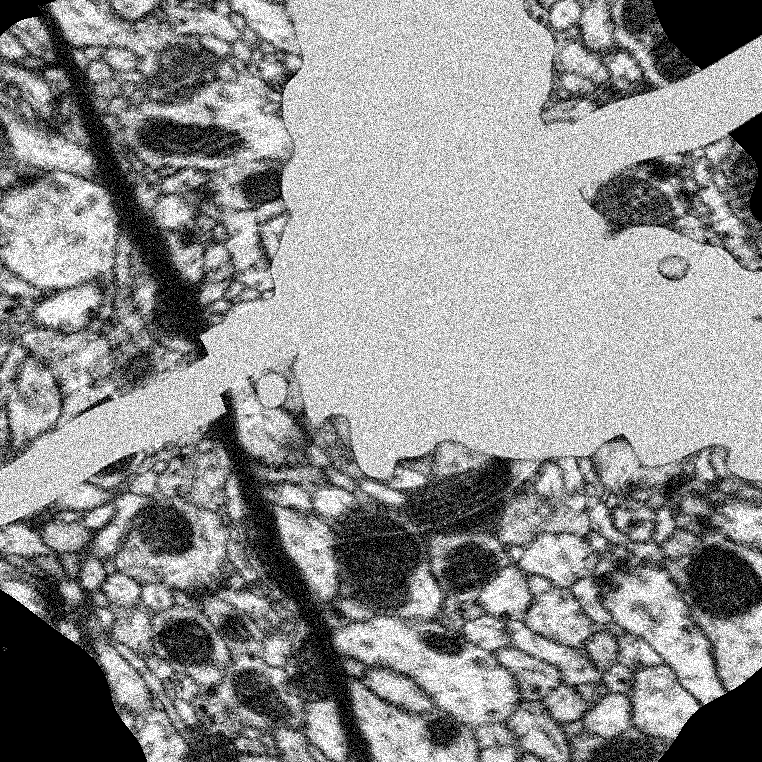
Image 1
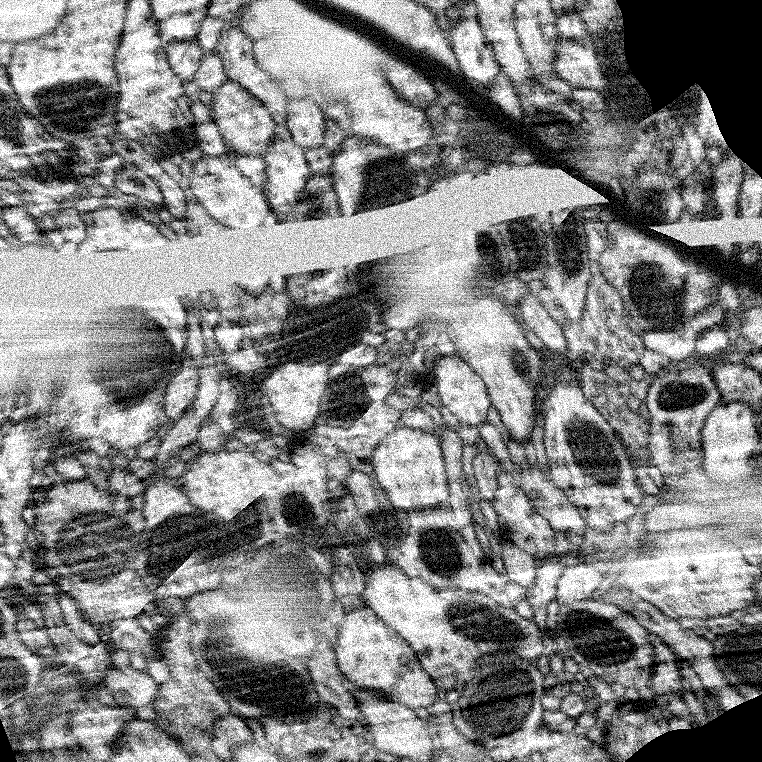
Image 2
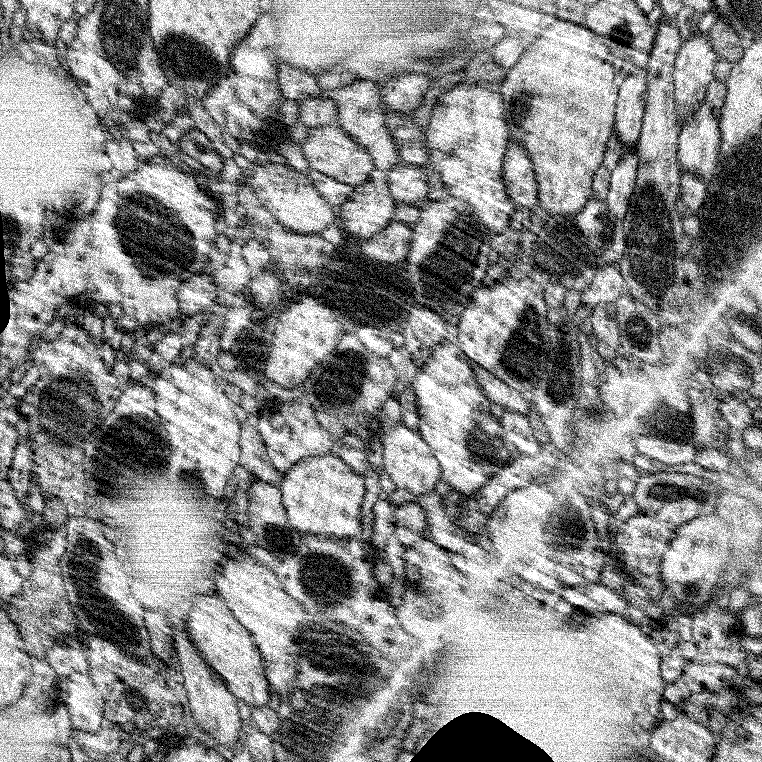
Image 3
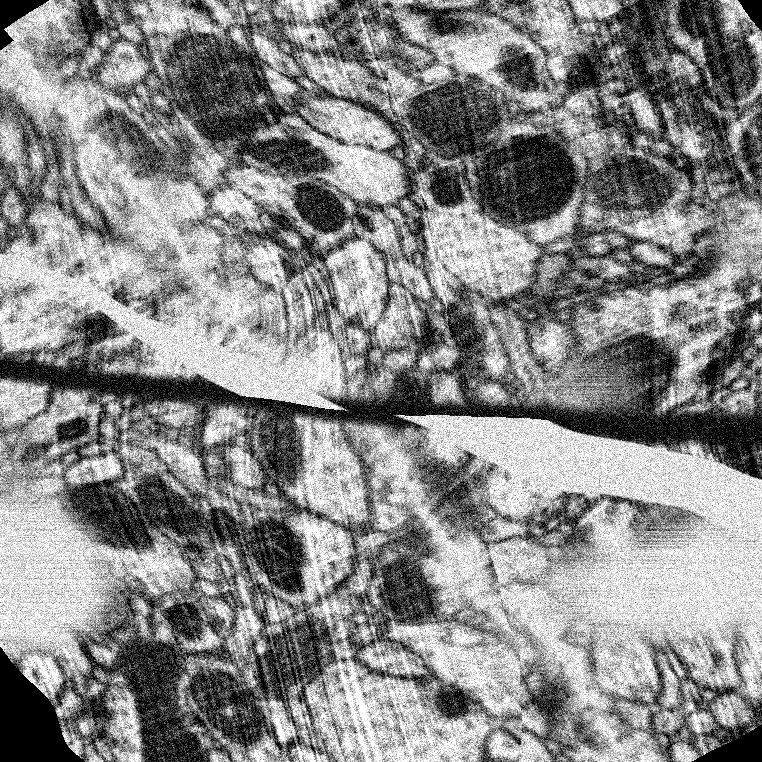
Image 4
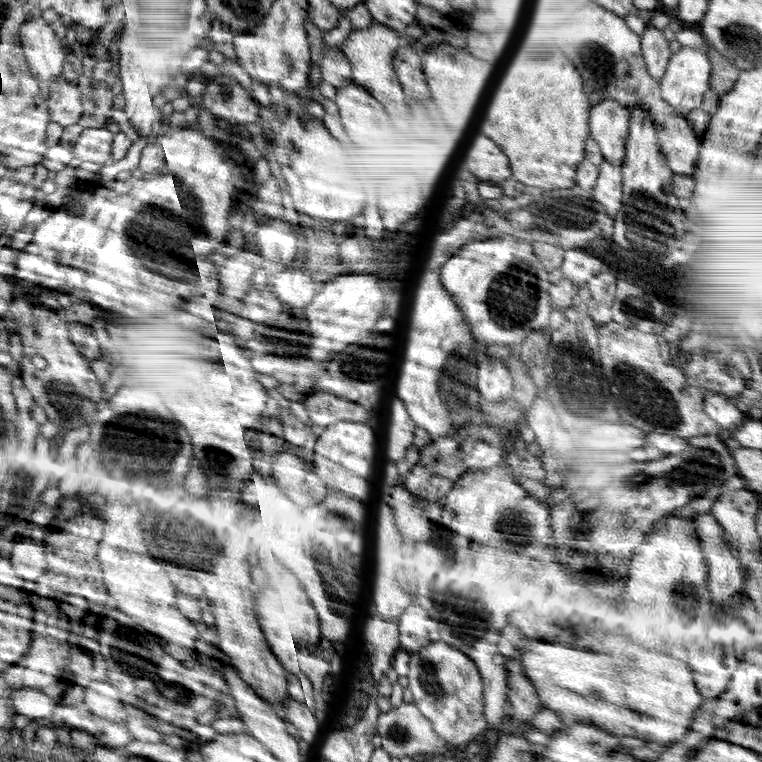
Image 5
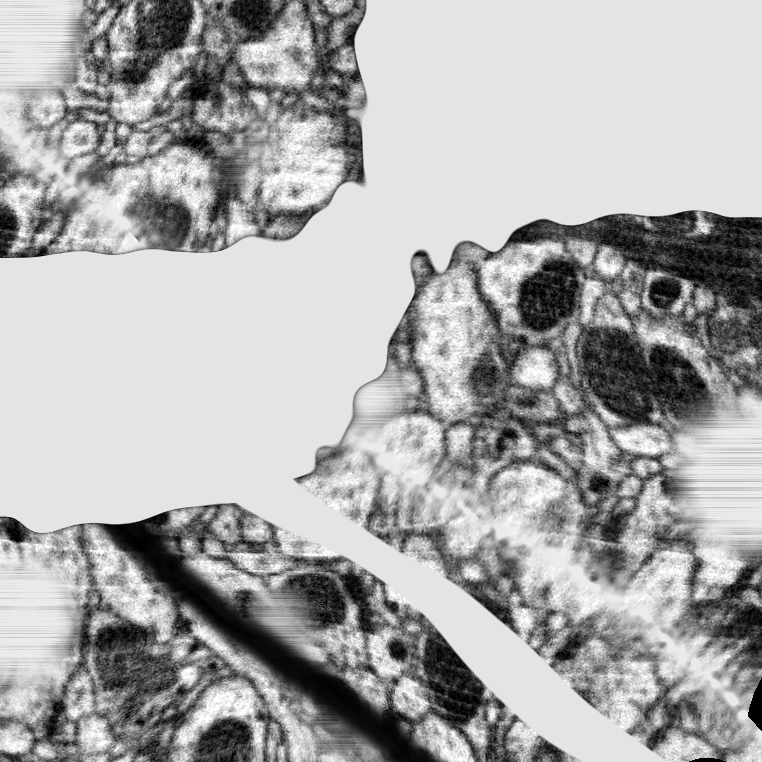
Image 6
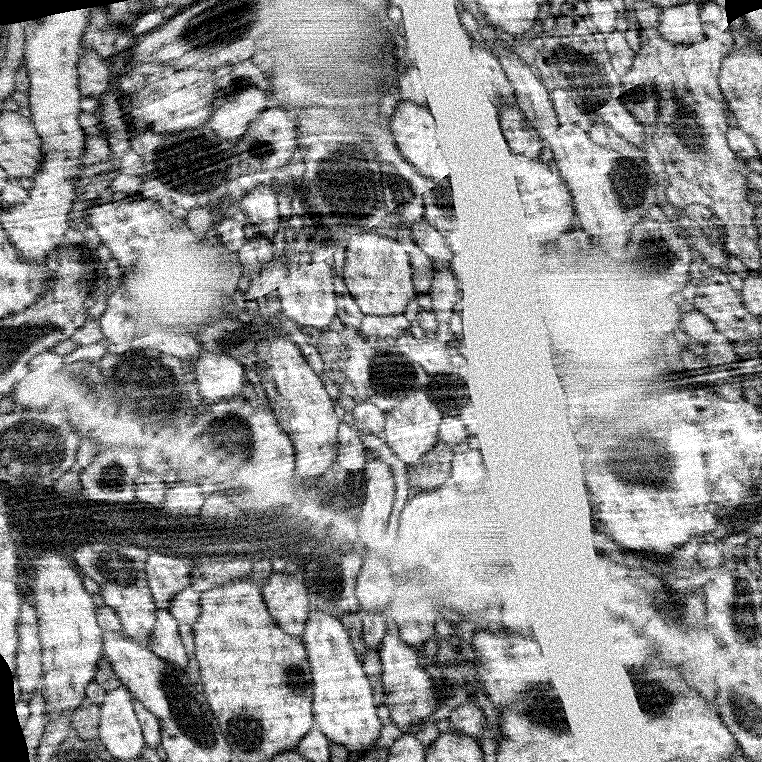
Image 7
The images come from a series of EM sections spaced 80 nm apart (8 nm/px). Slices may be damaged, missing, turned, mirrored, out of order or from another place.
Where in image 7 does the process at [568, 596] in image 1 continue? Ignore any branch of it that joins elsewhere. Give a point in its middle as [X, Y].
[415, 621]

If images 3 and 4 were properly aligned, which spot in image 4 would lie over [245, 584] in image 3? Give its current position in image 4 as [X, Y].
[369, 174]

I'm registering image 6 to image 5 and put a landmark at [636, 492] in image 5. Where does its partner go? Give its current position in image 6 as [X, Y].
[665, 500]

